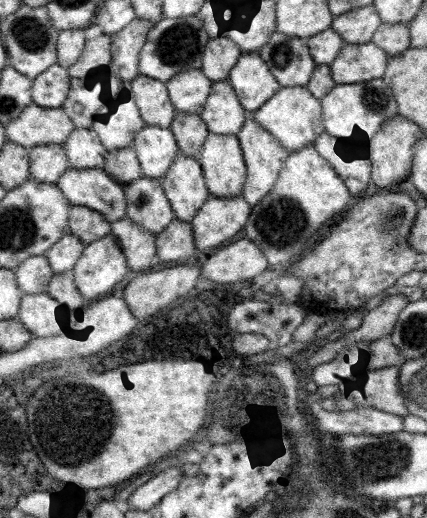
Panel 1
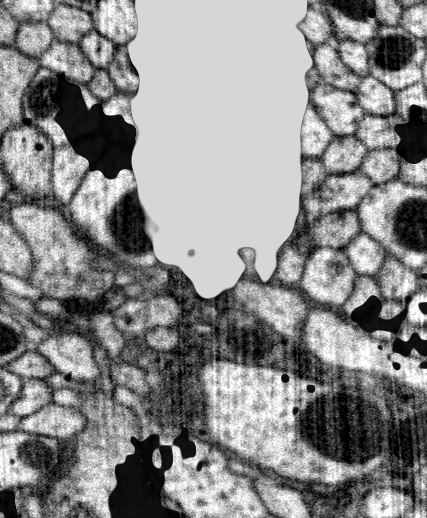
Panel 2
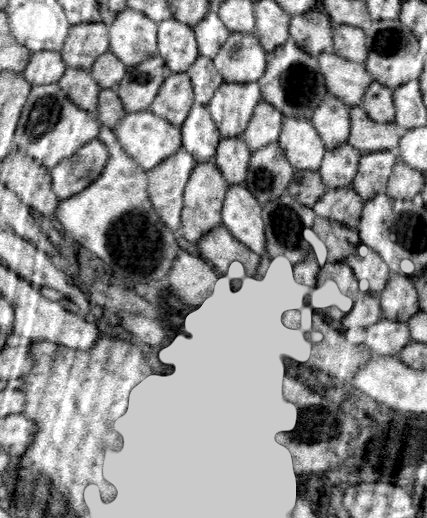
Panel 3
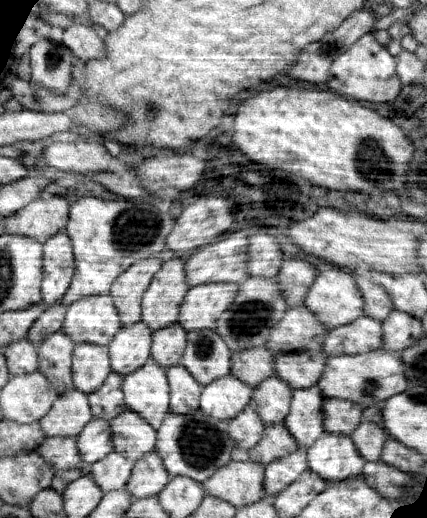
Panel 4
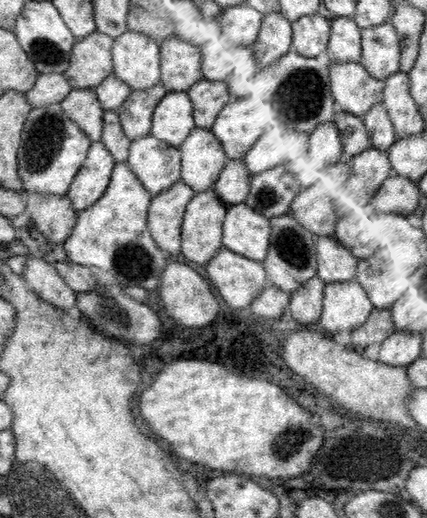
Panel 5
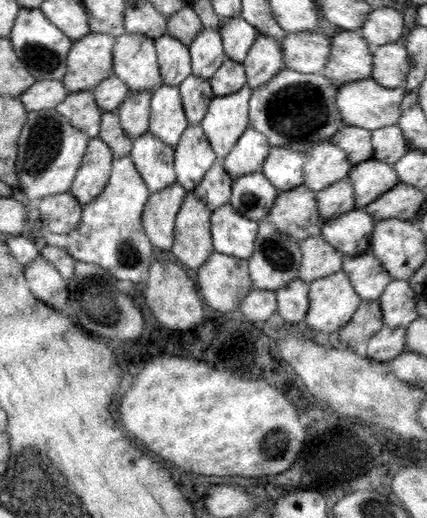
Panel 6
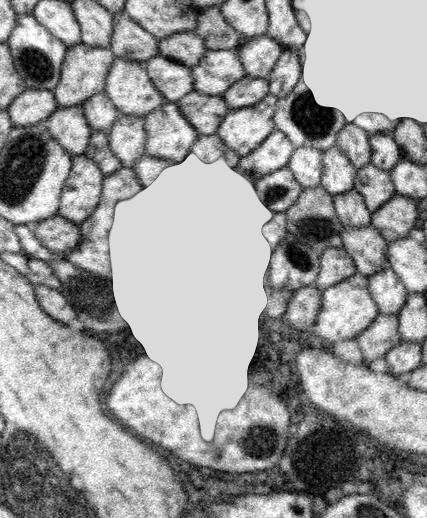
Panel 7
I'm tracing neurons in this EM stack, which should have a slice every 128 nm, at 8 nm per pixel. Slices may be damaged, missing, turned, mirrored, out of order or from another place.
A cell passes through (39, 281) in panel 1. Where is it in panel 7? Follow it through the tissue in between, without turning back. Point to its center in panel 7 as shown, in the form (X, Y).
(415, 320)

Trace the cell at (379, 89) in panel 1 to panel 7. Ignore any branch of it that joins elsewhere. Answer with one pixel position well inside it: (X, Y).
(25, 192)

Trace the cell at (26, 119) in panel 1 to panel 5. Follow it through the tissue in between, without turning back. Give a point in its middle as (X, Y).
(354, 139)

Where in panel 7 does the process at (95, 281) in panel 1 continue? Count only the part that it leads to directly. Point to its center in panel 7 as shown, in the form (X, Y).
(347, 309)

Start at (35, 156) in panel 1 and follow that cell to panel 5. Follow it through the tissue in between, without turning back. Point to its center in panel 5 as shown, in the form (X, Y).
(367, 170)

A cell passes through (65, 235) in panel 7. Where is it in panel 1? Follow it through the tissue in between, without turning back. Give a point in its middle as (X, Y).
(392, 150)

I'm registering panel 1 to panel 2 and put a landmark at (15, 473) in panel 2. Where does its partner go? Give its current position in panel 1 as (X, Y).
(416, 479)

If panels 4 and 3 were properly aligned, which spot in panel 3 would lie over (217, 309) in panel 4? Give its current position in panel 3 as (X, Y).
(257, 226)

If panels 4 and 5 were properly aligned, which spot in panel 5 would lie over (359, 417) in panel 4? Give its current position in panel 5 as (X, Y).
(415, 197)

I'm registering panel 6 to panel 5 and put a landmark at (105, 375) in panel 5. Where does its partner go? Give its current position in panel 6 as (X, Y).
(97, 373)

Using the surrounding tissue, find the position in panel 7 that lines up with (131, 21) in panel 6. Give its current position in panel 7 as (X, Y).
(119, 33)

